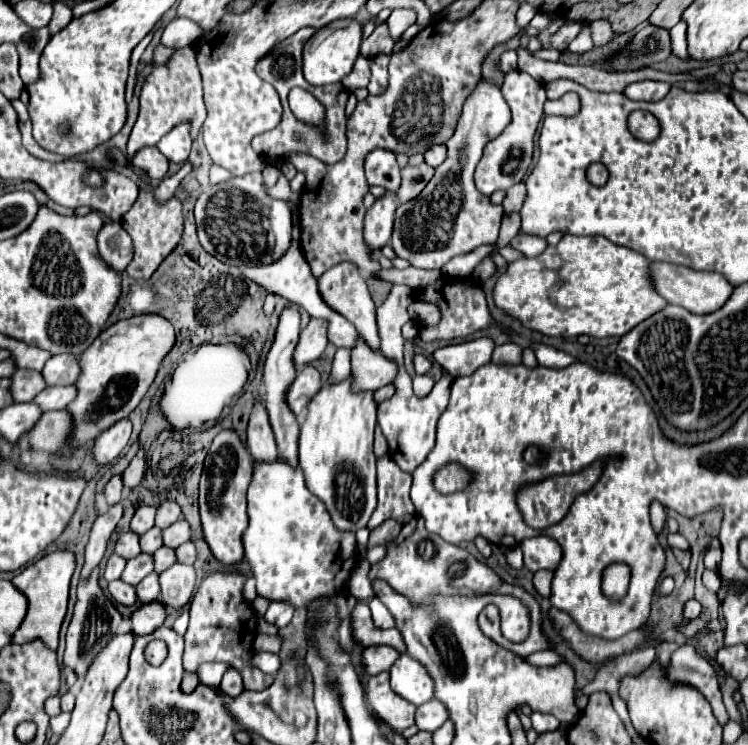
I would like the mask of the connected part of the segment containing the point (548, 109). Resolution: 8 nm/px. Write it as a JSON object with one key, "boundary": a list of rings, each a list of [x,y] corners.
{"boundary":[[[568,92],[558,100],[546,100],[544,113],[546,115],[573,116],[579,112],[580,99],[574,92]]]}

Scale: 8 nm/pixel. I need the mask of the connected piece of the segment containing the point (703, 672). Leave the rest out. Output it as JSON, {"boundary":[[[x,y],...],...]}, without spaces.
{"boundary":[[[683,645],[671,655],[669,665],[665,667],[665,677],[677,683],[683,683],[683,685],[691,685],[697,691],[701,691],[705,699],[711,703],[717,721],[721,725],[729,721],[729,715],[721,699],[717,673],[713,665],[707,659],[703,659],[691,645]]]}

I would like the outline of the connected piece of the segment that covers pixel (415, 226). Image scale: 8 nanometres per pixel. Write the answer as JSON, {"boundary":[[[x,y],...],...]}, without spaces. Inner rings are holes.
{"boundary":[[[481,79],[473,93],[465,99],[453,137],[445,143],[447,157],[435,169],[433,179],[415,199],[399,205],[391,247],[397,257],[419,269],[441,269],[449,259],[469,253],[479,245],[495,243],[503,219],[503,207],[493,205],[481,195],[473,183],[475,167],[481,159],[485,143],[495,139],[511,121],[511,111],[501,95],[499,85]]]}

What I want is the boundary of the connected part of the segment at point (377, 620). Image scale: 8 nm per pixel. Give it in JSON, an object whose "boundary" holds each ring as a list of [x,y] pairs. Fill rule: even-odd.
{"boundary":[[[373,597],[369,601],[369,607],[371,607],[371,613],[373,613],[375,627],[379,627],[379,629],[391,629],[391,627],[395,627],[395,617],[391,615],[391,611],[377,597]]]}

